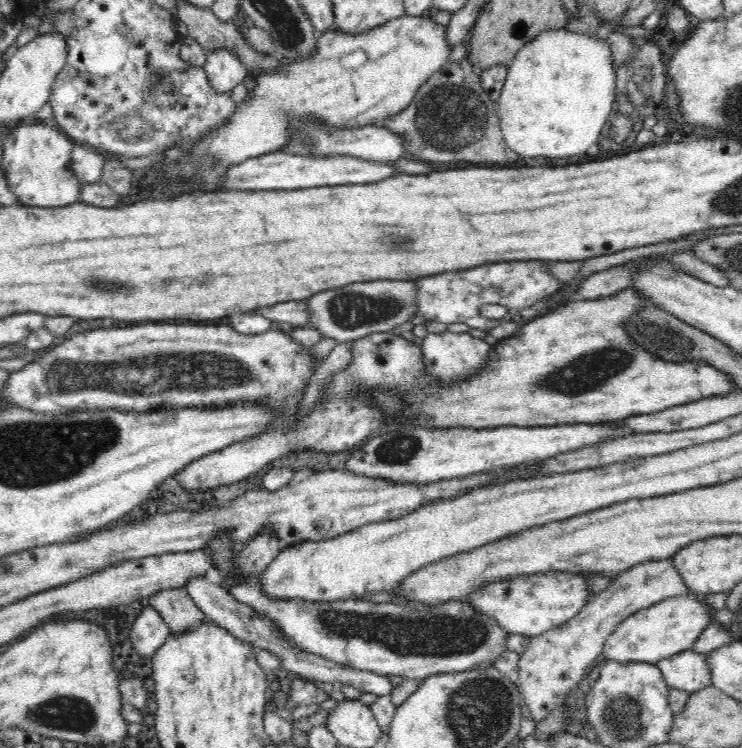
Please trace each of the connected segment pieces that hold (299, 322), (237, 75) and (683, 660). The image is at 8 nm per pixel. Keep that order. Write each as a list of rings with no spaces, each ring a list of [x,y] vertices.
[[[302,300],[277,302],[270,306],[254,309],[253,313],[279,324],[288,322],[293,327],[308,327],[311,324],[309,322],[309,308],[307,308],[305,301]]]
[[[212,50],[207,53],[207,61],[203,66],[209,83],[216,92],[228,92],[244,82],[251,73],[237,60],[237,56],[226,50]]]
[[[692,649],[664,658],[657,666],[670,689],[694,693],[711,685],[712,673],[706,663],[706,655]]]

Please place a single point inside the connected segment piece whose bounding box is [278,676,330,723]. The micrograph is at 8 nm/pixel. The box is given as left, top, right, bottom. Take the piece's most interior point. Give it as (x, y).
(303, 698)

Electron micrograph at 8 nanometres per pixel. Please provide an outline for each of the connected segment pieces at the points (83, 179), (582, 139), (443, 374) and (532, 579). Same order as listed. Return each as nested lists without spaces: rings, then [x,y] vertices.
[[[82,145],[72,148],[70,167],[80,184],[96,184],[102,180],[106,155]]]
[[[567,27],[537,34],[516,53],[507,68],[498,99],[497,116],[507,146],[522,158],[566,158],[586,152],[601,137],[602,128],[616,102],[616,72],[610,45],[598,35],[571,31]]]
[[[445,331],[442,333],[428,333],[423,338],[422,361],[426,365],[426,371],[434,377],[440,379],[442,383],[449,385],[454,381],[461,381],[466,377],[475,375],[476,370],[480,371],[487,363],[488,353],[492,346],[488,345],[484,339],[476,338],[470,333],[450,332]]]
[[[551,571],[520,574],[508,581],[489,583],[464,598],[481,614],[492,616],[508,634],[520,634],[532,639],[564,625],[575,618],[591,600],[589,584],[582,574]]]

